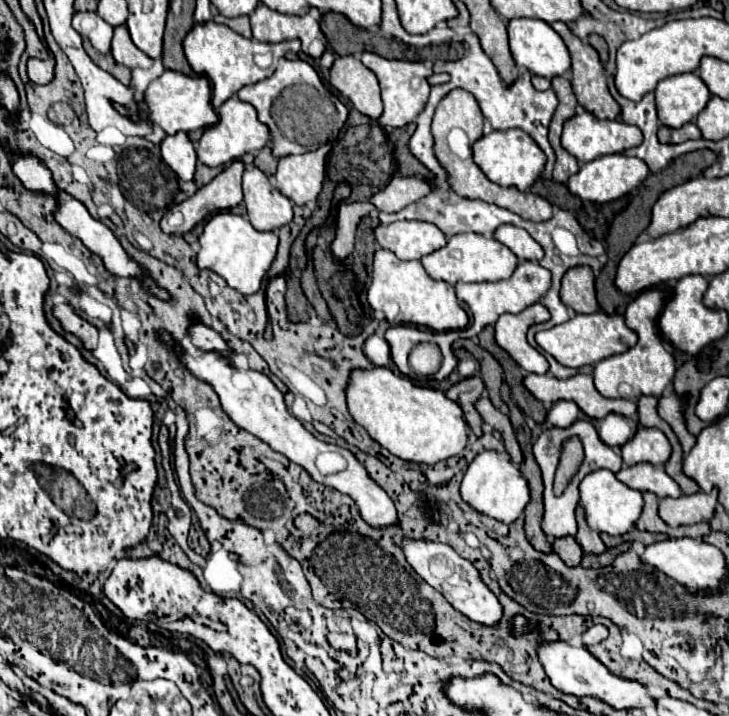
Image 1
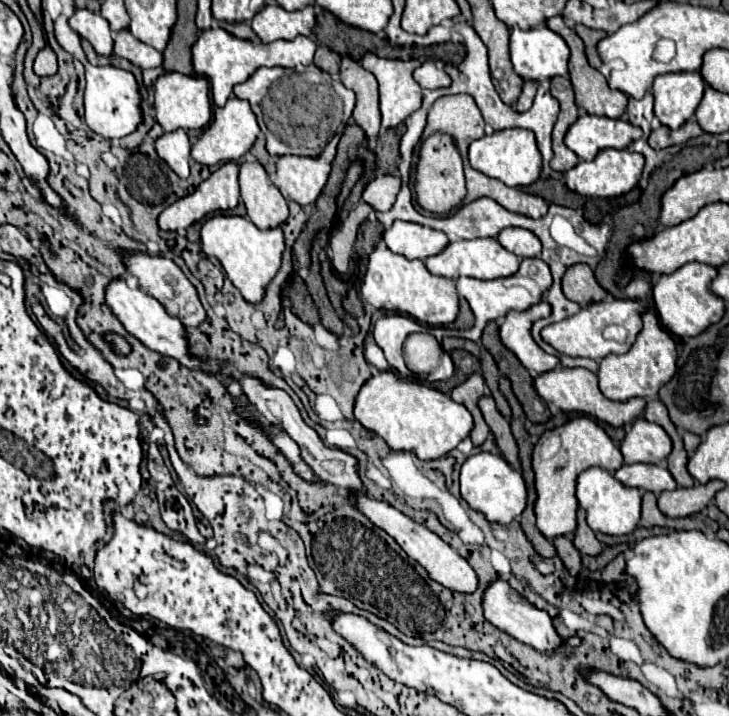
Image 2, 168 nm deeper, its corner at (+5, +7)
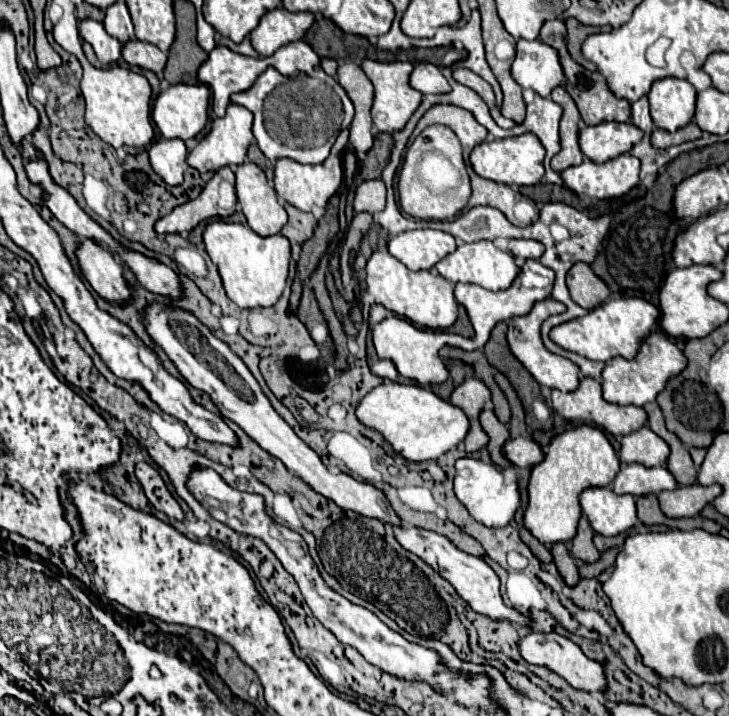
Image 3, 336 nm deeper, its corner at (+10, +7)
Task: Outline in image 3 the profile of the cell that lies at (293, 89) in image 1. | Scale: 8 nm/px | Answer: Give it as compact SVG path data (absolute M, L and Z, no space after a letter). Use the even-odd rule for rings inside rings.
M273 67L265 69L245 93L233 93L231 101L253 113L253 135L263 155L271 161L281 157L289 157L299 163L325 161L343 123L343 103L327 83L309 75L303 75L301 79L283 77Z

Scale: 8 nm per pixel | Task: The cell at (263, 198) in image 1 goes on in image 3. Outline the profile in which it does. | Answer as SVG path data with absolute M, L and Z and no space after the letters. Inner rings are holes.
M251 161L241 163L235 169L237 175L237 199L249 227L267 237L281 231L287 221L283 205L277 201L275 189L267 183L265 173Z

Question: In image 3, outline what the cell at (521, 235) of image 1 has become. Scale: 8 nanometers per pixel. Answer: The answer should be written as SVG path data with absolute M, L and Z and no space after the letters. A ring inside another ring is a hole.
M511 239L509 251L521 259L539 259L543 255L545 247L533 239Z

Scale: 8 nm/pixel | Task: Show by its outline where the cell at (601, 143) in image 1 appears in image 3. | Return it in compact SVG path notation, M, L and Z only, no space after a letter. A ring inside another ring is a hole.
M603 121L597 125L583 125L579 129L579 147L585 157L595 163L615 159L639 143L643 131L633 123Z

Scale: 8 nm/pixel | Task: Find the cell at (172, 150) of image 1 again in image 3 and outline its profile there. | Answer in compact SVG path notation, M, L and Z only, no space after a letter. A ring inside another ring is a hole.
M157 139L149 149L149 159L167 185L181 185L187 169L187 147L181 139Z

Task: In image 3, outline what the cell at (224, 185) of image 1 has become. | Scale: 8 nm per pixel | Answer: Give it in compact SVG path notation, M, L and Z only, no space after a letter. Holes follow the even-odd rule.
M229 167L219 169L213 179L205 185L205 189L195 197L193 201L187 201L185 205L179 205L169 215L161 217L155 223L157 233L189 233L193 227L197 227L199 221L211 219L211 217L229 217L235 209L223 209L219 205L219 183L221 181L235 181L235 175Z

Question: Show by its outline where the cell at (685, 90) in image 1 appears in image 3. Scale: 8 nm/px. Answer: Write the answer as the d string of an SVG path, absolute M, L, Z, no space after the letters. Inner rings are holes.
M665 77L653 83L649 91L649 105L653 123L665 131L685 127L695 113L695 87L687 79Z

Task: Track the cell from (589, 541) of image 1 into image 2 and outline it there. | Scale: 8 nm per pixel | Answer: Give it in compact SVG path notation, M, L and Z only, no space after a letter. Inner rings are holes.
M582 507L578 509L578 529L576 529L572 541L574 541L576 549L578 549L580 553L584 553L584 555L596 557L596 555L600 555L600 551L602 551L600 541L596 539L594 531L592 531L592 529L588 527L588 523L586 523L586 513L584 513Z

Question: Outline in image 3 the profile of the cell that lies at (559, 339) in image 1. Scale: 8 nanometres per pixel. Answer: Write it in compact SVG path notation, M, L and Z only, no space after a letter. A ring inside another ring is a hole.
M625 297L625 299L609 299L607 303L591 309L585 317L575 317L573 321L565 321L555 325L549 333L551 341L559 347L579 353L591 361L609 361L617 355L625 359L633 359L641 339L655 329L659 319L659 309L640 297Z

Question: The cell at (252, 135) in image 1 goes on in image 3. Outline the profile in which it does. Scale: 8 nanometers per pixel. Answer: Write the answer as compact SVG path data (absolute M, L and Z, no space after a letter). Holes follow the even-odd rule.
M231 103L227 107L227 115L219 117L213 121L211 131L195 145L195 149L187 155L187 163L191 167L195 167L197 171L205 173L205 171L217 171L225 165L239 165L247 159L247 149L253 141L253 133L251 133L251 123L253 123L253 115L249 113L249 109Z

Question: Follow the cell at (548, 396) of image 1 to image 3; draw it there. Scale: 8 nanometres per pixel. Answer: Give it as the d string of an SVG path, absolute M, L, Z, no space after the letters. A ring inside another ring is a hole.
M581 377L579 379L579 387L575 391L569 391L569 393L561 393L557 389L551 391L551 409L555 413L559 413L563 419L567 421L581 421L581 423L591 423L595 427L601 427L605 429L607 433L613 433L613 435L627 435L631 431L637 431L639 427L643 427L647 423L647 413L643 407L637 407L637 405L627 405L627 407L621 407L621 405L613 405L613 403L607 403L603 397L601 397L601 385L599 381L591 379L591 377Z

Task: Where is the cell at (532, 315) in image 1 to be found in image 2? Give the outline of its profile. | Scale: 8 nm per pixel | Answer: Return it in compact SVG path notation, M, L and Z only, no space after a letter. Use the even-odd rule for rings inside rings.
M540 301L538 305L530 307L528 311L510 311L500 325L500 337L502 343L522 361L522 365L530 371L530 375L536 379L542 373L554 371L560 365L560 359L556 355L548 355L542 351L536 341L532 339L532 323L548 317L552 313L552 307L548 301Z

